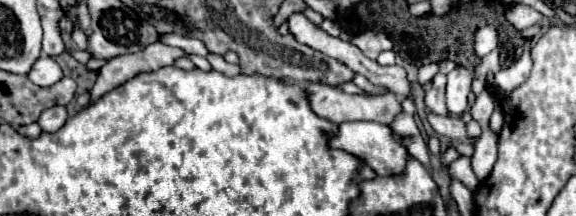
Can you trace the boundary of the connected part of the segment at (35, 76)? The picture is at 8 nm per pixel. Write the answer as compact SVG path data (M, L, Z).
M43 55L33 63L27 77L39 87L49 87L49 85L57 83L63 77L63 73L61 73L61 67L51 57Z

